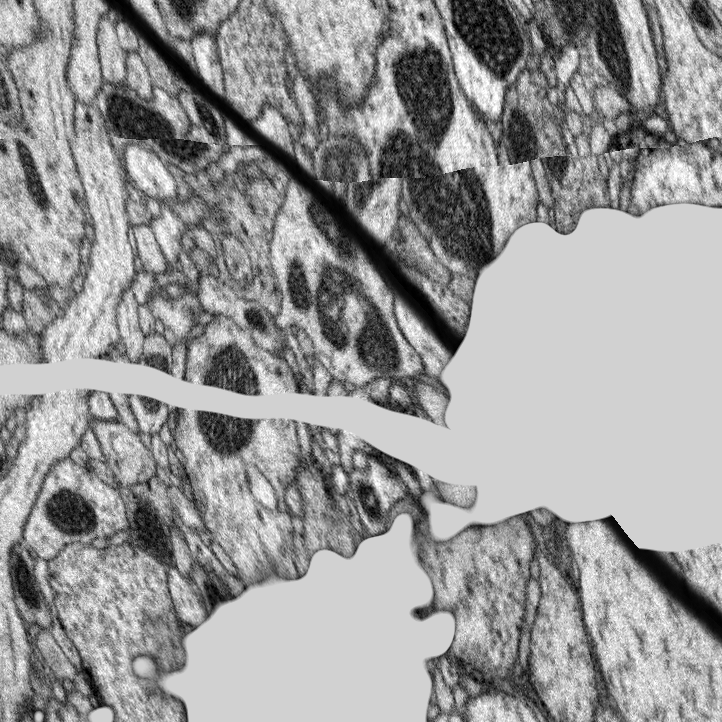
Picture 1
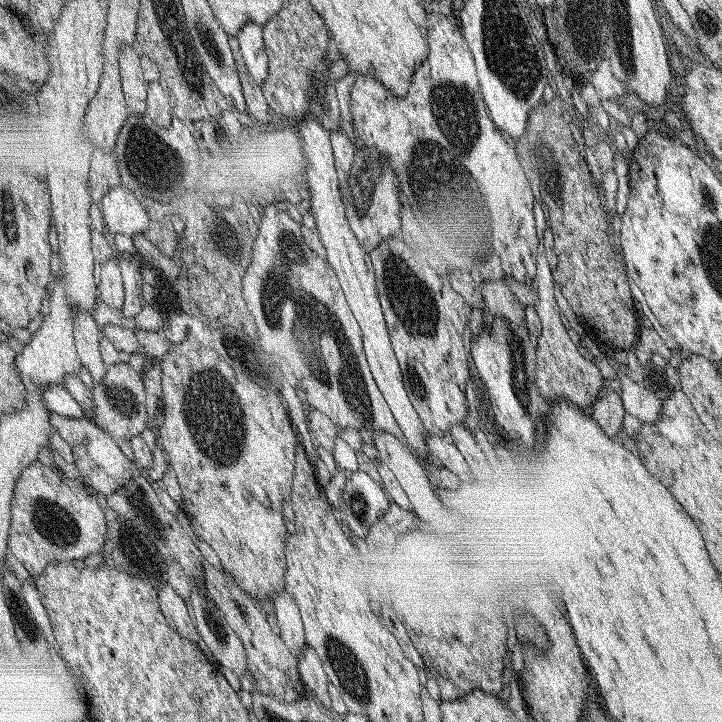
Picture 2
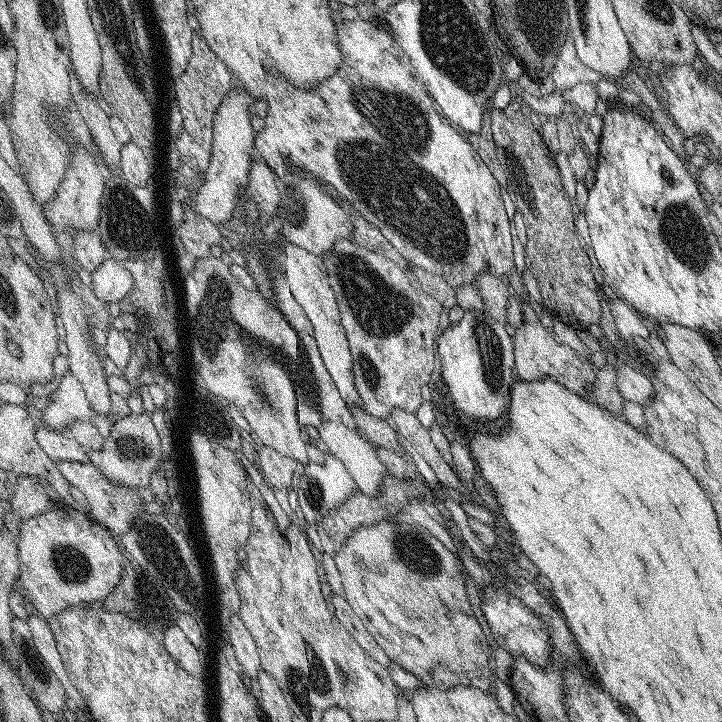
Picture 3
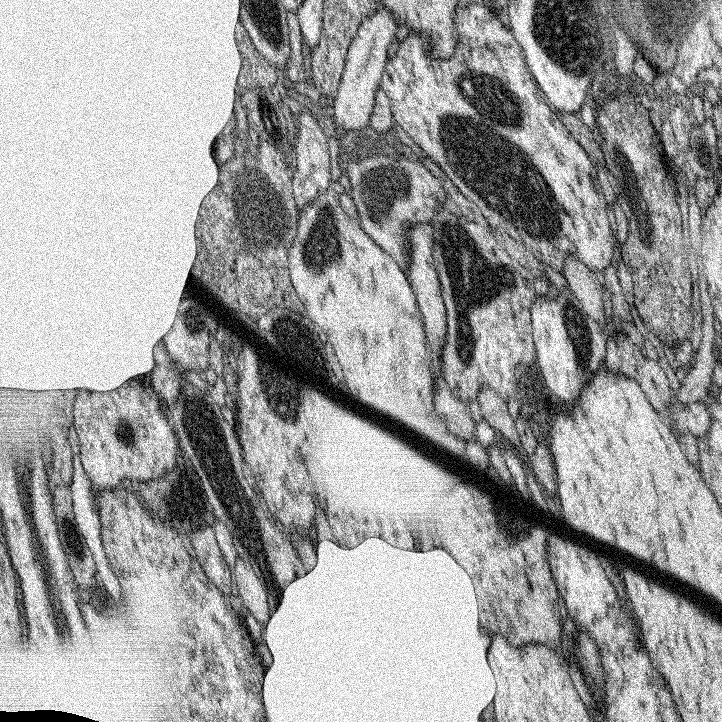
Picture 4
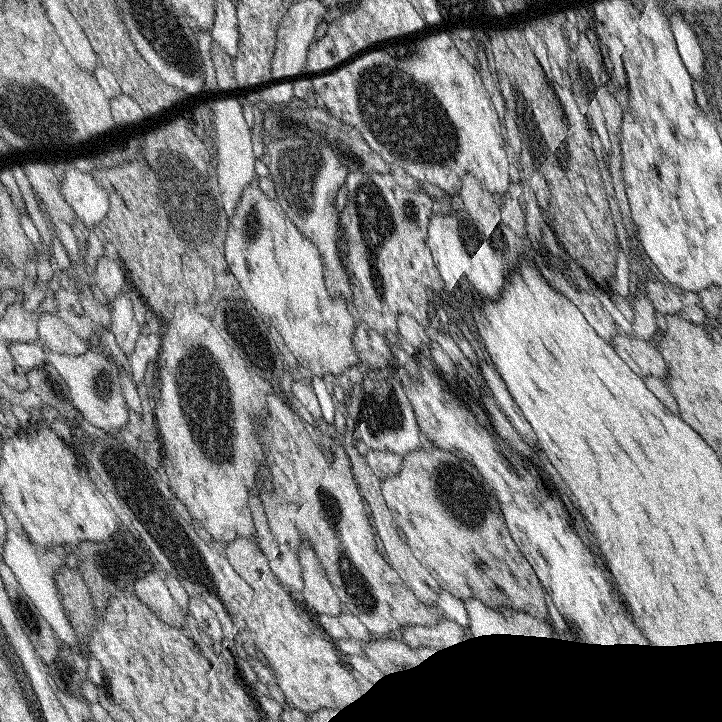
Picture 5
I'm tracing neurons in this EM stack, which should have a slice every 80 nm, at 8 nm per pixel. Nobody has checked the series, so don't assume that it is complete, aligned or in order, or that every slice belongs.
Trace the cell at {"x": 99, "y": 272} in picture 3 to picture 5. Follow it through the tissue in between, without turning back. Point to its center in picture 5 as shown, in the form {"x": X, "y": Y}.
{"x": 87, "y": 197}

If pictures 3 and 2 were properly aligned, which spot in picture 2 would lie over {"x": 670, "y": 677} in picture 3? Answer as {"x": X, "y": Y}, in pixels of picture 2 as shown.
{"x": 673, "y": 702}

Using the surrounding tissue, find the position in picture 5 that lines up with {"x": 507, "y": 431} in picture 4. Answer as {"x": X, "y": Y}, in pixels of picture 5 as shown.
{"x": 441, "y": 328}

